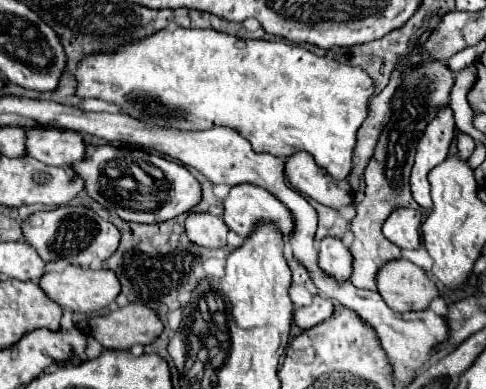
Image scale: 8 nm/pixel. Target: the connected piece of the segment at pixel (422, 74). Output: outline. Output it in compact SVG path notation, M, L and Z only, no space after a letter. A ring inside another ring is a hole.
M427 61L425 65L403 75L403 85L397 89L393 97L393 103L391 103L393 117L385 125L375 149L375 155L365 169L365 185L367 185L365 197L359 203L355 203L357 215L349 223L351 225L349 229L353 233L353 243L349 251L355 259L355 271L351 275L351 283L359 289L377 291L375 277L381 265L401 257L401 249L383 237L381 227L383 227L383 221L397 209L397 205L419 209L419 205L415 205L415 199L411 197L411 183L409 183L411 165L415 157L415 145L425 125L435 117L437 107L449 103L449 91L453 87L453 81L455 81L455 75L453 71L447 69L445 63Z

